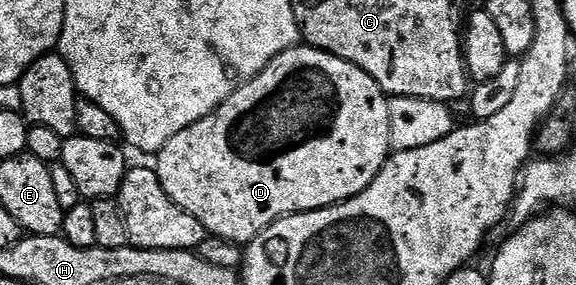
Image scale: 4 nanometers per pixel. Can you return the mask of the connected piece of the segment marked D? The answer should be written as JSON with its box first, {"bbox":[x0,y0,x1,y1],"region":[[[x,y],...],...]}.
{"bbox":[154,46,393,246],"region":[[[311,46],[287,48],[285,52],[278,54],[278,58],[271,60],[249,84],[242,85],[229,100],[223,100],[216,111],[211,112],[206,119],[199,120],[186,130],[174,134],[174,138],[166,142],[164,149],[155,153],[154,167],[162,182],[162,190],[166,190],[166,194],[170,194],[172,201],[182,206],[182,210],[186,210],[186,214],[194,214],[194,218],[202,222],[209,236],[229,240],[231,244],[247,246],[252,243],[254,237],[262,234],[262,230],[266,230],[283,216],[292,216],[295,212],[313,212],[319,208],[329,208],[331,204],[340,204],[343,200],[362,194],[362,190],[372,185],[374,178],[384,168],[384,163],[388,161],[393,151],[390,142],[388,101],[389,97],[378,86],[378,82],[374,82],[374,78],[366,74],[366,70],[334,54],[324,52],[320,48]]]}

